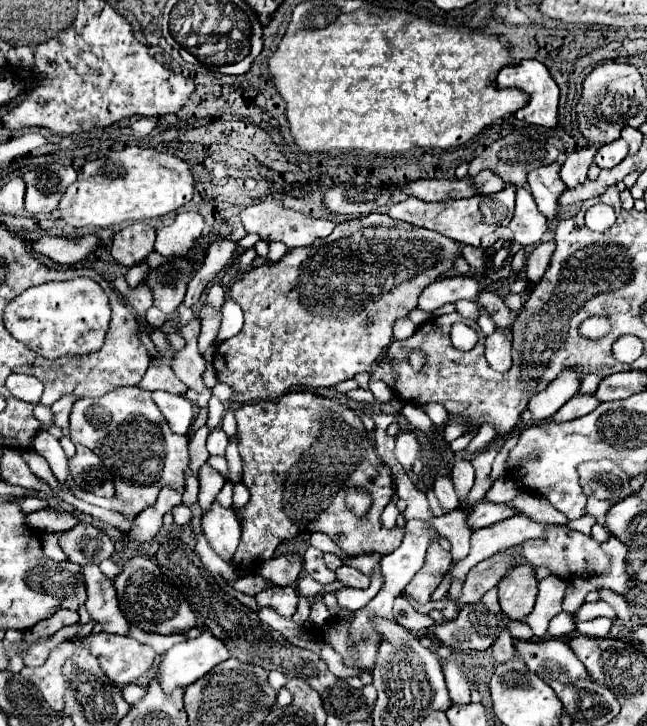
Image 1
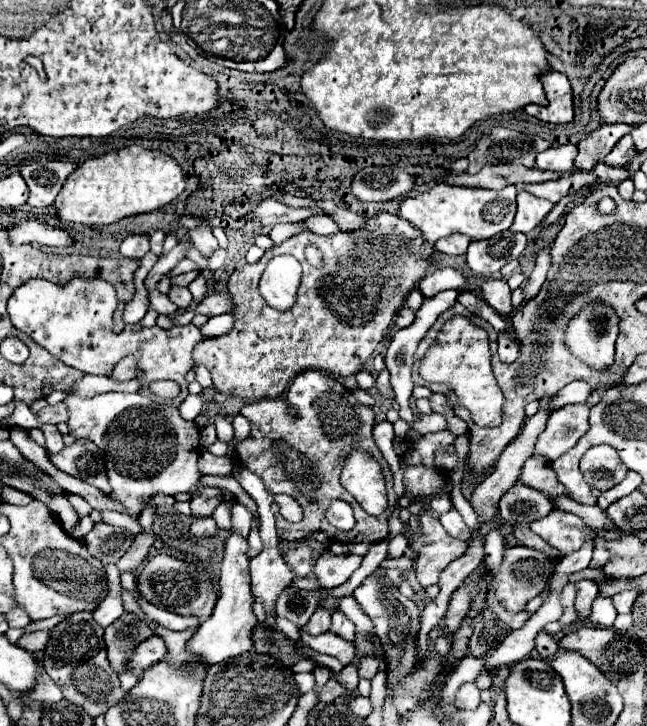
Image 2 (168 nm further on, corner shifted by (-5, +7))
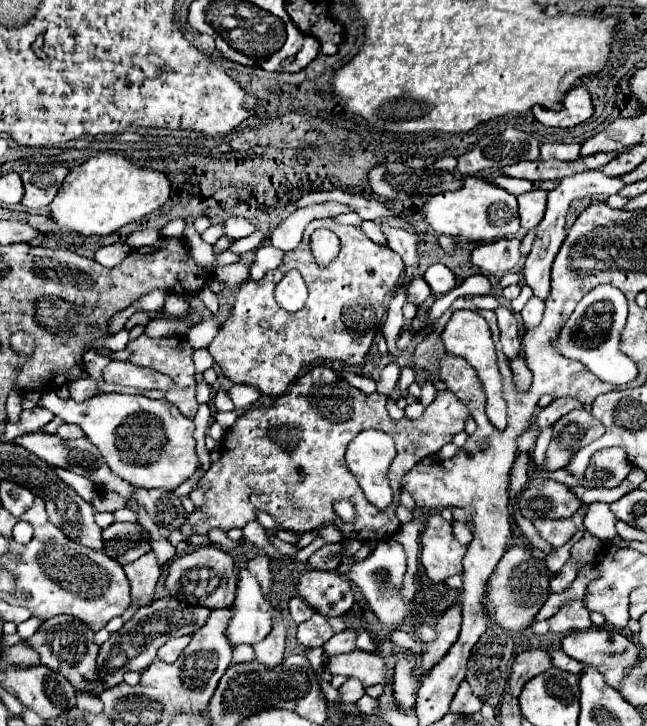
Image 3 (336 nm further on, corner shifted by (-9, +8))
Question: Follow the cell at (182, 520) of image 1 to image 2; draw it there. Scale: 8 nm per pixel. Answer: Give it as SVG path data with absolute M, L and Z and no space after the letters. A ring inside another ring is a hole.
M191 518L191 532L197 538L209 538L217 532L217 524L213 518Z

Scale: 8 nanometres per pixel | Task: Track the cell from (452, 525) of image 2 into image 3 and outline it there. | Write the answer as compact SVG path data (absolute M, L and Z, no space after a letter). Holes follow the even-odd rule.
M455 521L455 523L453 523L453 535L455 535L455 539L457 539L459 543L463 543L463 545L469 545L471 539L473 539L471 529L469 529L463 521Z

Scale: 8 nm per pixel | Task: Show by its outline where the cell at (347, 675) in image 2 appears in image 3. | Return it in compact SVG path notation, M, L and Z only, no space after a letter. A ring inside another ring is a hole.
M351 677L347 683L343 683L339 687L339 697L337 697L335 703L357 703L363 695L365 695L363 685L359 683L359 679Z

